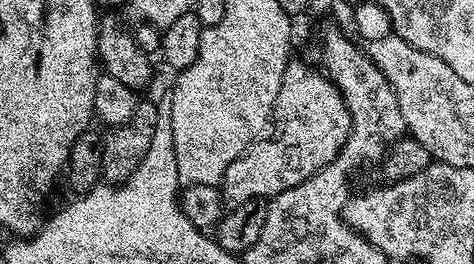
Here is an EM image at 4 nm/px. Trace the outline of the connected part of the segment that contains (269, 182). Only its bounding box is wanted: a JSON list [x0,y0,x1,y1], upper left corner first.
[222,58,352,204]

